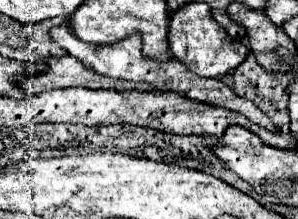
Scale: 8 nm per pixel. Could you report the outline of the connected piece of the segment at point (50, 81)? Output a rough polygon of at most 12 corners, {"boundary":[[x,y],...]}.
{"boundary":[[46,57],[48,73],[18,77],[32,93],[86,87],[132,91],[142,83],[86,69],[76,57]]}

